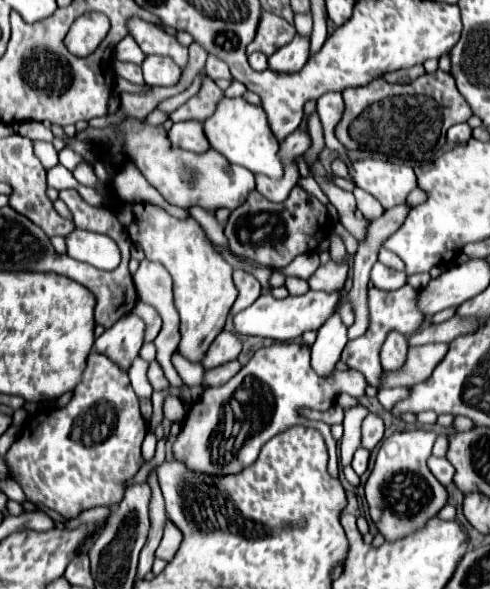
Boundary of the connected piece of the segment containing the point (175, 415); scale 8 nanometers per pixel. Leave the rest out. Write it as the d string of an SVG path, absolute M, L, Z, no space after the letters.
M166 396L164 398L162 410L164 410L164 418L170 420L170 422L178 422L178 420L184 418L184 408L182 408L180 400L174 398L174 396Z

